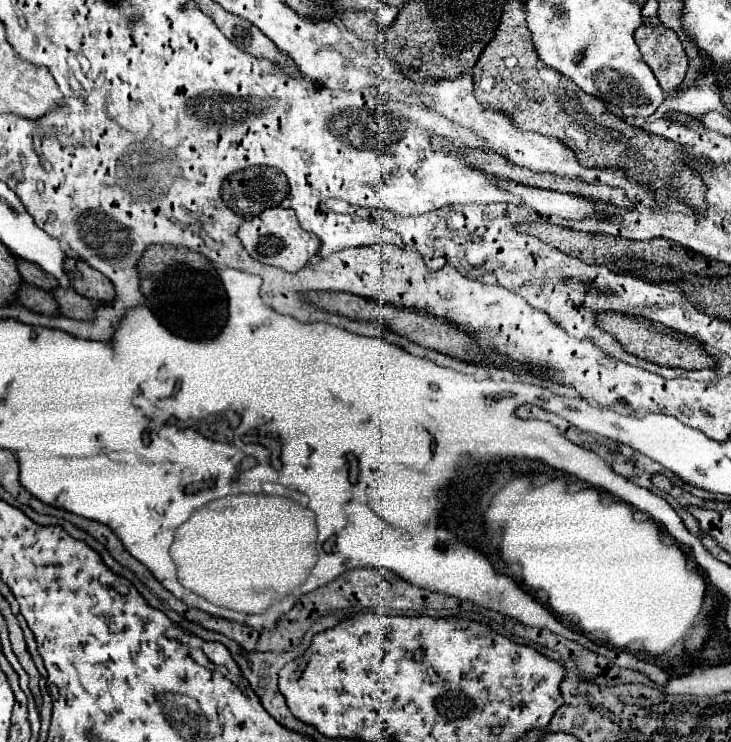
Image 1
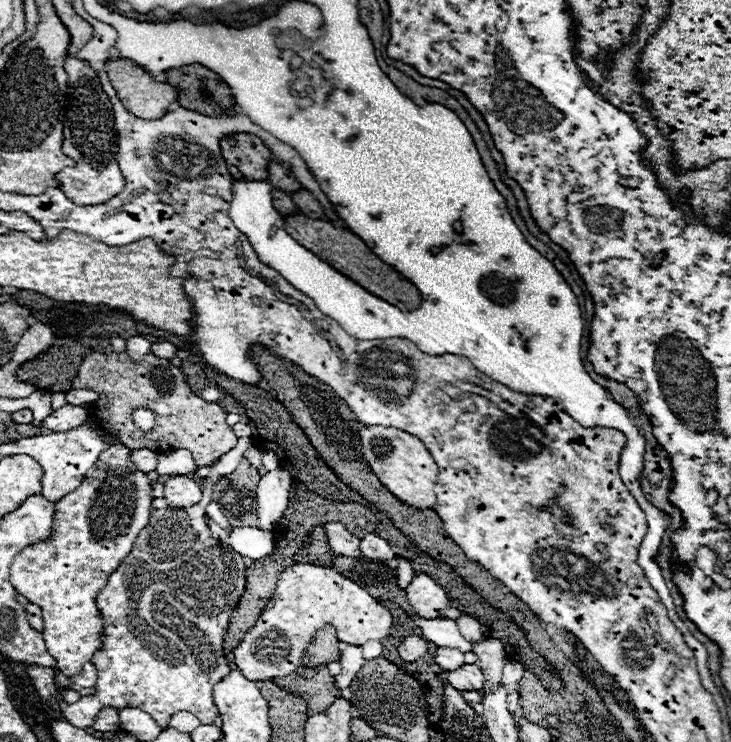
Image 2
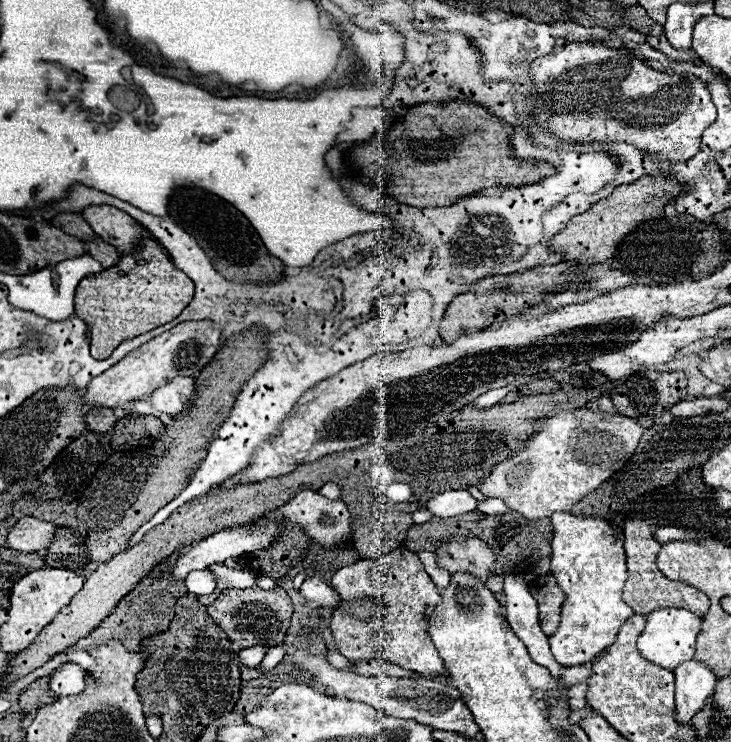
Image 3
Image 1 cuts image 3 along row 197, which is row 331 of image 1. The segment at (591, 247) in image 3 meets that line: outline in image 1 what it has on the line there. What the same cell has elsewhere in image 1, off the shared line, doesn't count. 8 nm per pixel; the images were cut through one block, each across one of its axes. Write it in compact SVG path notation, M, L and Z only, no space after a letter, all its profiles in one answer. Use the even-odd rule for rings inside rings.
M602 312L602 314L598 314L598 324L602 324L602 328L606 328L626 348L626 352L630 352L638 358L650 360L654 364L660 364L660 366L698 370L698 356L712 356L702 348L700 340L686 336L686 334L680 334L680 332L660 324L660 322L652 322L652 320L642 318L642 316Z

